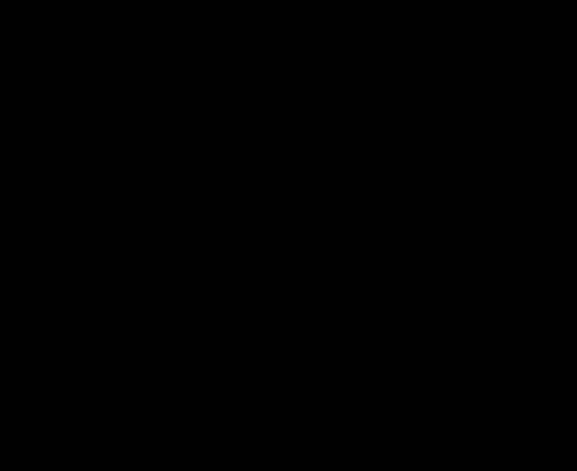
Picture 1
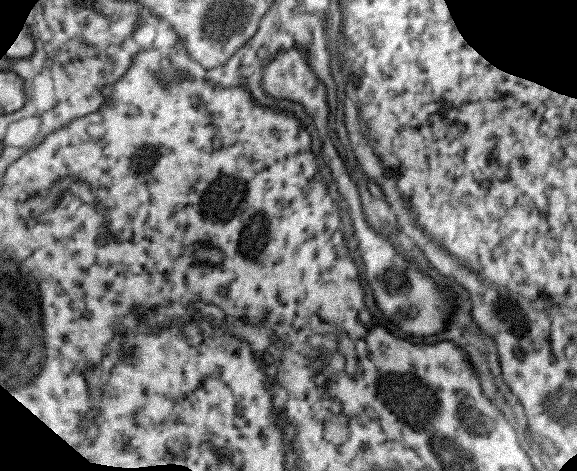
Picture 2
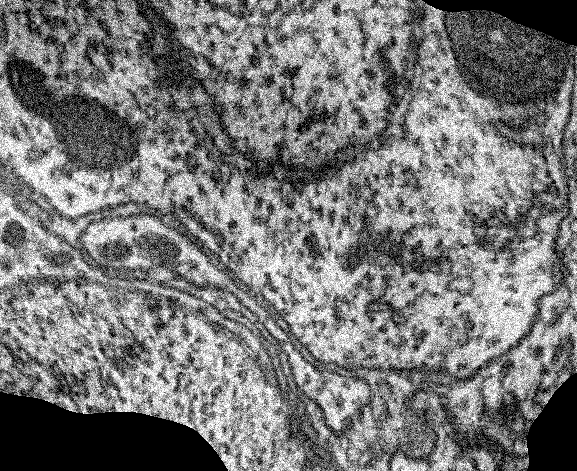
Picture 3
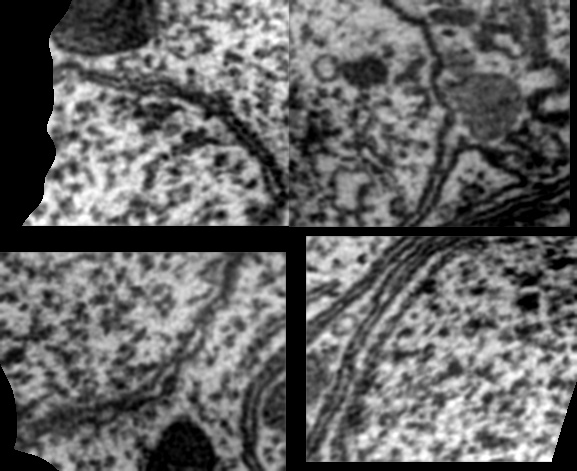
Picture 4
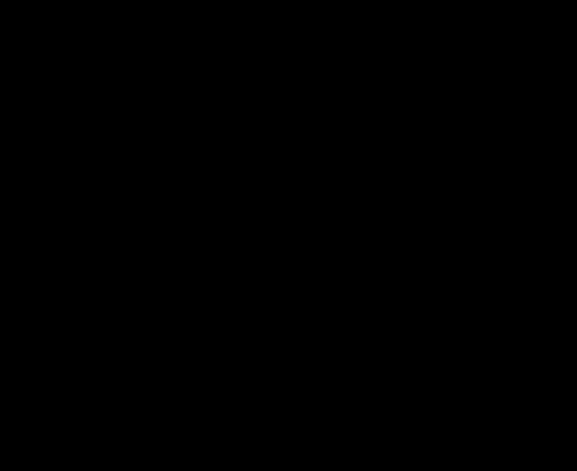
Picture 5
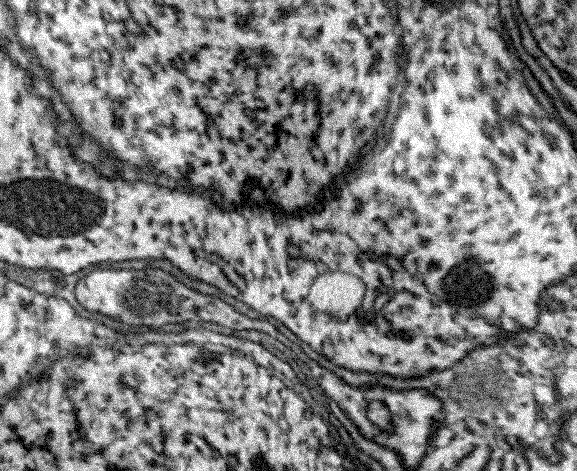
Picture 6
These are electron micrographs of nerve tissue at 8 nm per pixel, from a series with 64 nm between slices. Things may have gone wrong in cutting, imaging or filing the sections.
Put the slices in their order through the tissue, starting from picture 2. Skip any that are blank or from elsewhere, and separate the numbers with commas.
2, 3, 4, 6

